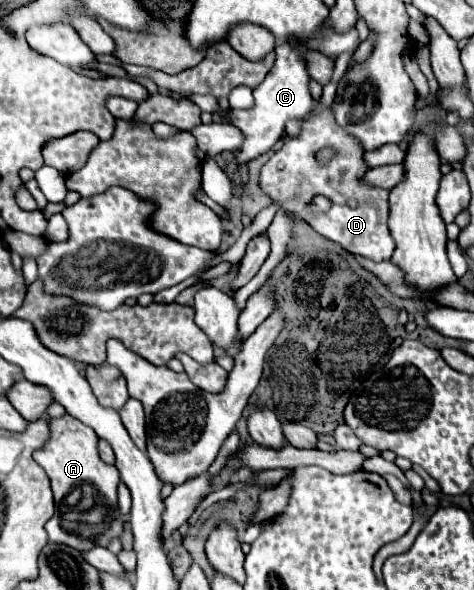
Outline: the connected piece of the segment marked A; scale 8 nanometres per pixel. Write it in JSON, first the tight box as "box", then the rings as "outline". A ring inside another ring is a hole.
{"box":[33,415,123,551],"outline":[[[65,415],[51,419],[49,441],[33,453],[33,459],[51,479],[55,495],[55,515],[45,525],[51,543],[63,543],[77,551],[87,551],[95,545],[107,547],[111,539],[117,539],[123,533],[123,521],[117,505],[117,485],[121,477],[115,465],[101,461],[97,441],[99,437],[95,437],[91,427],[75,421],[71,415]]]}

